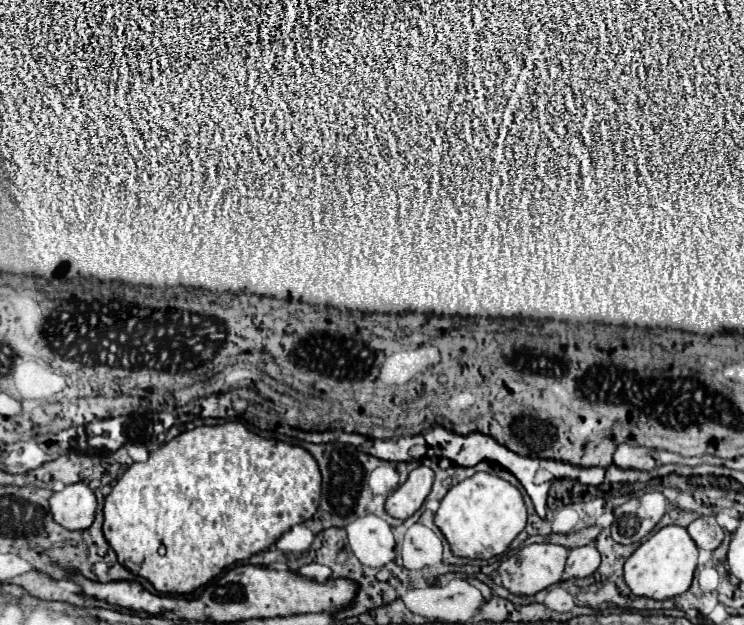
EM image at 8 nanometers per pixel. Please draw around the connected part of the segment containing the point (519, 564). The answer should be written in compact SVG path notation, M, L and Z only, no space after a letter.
M548 542L530 544L530 546L524 546L520 552L502 560L498 572L500 572L504 588L508 588L512 594L528 596L528 594L536 594L536 592L560 582L560 576L566 566L566 556L568 556L568 550L564 546L556 546L556 544L548 544Z

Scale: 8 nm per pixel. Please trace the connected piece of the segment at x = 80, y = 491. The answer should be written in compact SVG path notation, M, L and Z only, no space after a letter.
M84 482L68 484L62 492L50 496L50 512L68 530L90 528L96 512L96 496Z

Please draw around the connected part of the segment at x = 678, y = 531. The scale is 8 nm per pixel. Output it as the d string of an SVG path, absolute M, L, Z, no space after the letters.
M670 524L654 532L646 542L642 542L634 550L634 554L624 564L624 580L636 596L666 600L684 594L690 588L696 562L698 562L698 546L694 544L686 528Z

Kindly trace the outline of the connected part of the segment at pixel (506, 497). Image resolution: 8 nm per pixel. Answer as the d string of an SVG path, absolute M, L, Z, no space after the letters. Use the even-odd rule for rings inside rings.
M476 472L474 476L458 482L448 490L448 494L440 500L434 522L446 536L456 556L490 560L492 556L502 554L510 546L510 542L524 530L526 504L520 490L510 482L488 472Z

